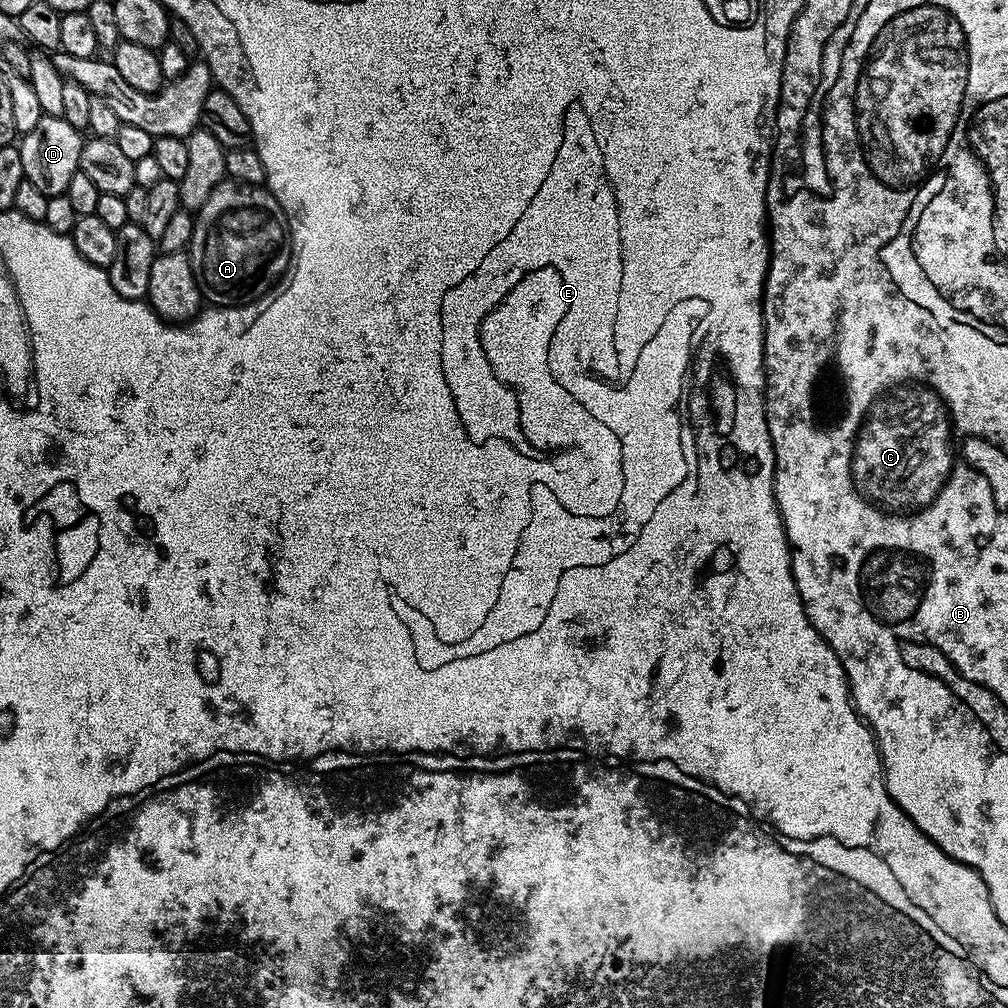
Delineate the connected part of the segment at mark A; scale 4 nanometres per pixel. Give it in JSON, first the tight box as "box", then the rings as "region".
{"box":[190,178,294,308],"region":[[[225,178],[218,186],[214,186],[214,190],[210,190],[210,198],[206,198],[195,217],[196,225],[190,245],[192,273],[200,283],[203,299],[209,305],[230,308],[233,304],[253,304],[281,283],[294,259],[292,238],[286,214],[267,187]]]}

